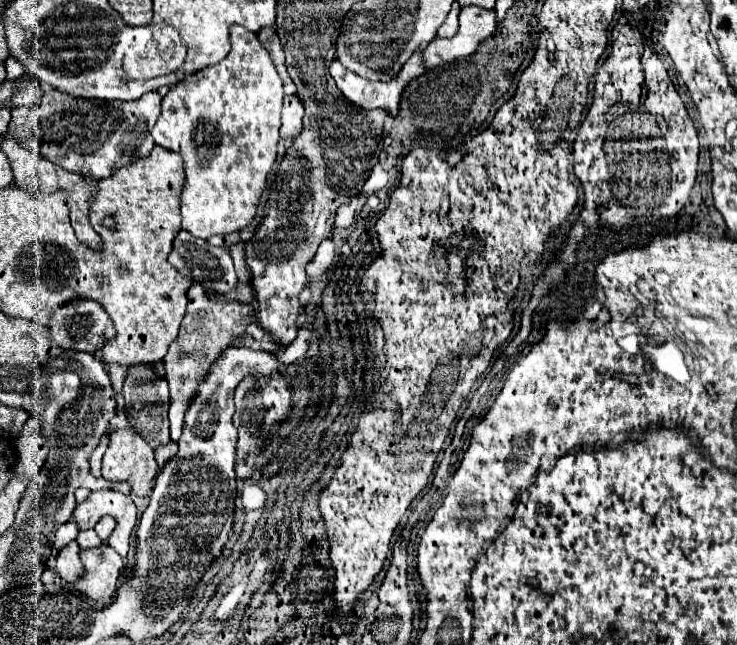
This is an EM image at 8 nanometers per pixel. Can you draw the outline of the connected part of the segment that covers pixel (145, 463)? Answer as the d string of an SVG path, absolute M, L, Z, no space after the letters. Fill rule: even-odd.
M123 428L111 434L109 448L103 456L103 478L129 482L133 494L145 498L151 494L159 466L153 448L133 430Z

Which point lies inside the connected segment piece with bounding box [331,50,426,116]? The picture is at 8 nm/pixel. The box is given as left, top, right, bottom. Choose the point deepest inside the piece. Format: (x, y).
(369, 95)

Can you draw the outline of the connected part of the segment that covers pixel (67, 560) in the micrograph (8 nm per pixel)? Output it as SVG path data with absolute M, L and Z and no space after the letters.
M71 542L63 550L59 550L59 554L57 554L57 572L69 584L77 582L77 576L83 574L83 566L81 566L81 560L79 560L79 546L75 542Z

